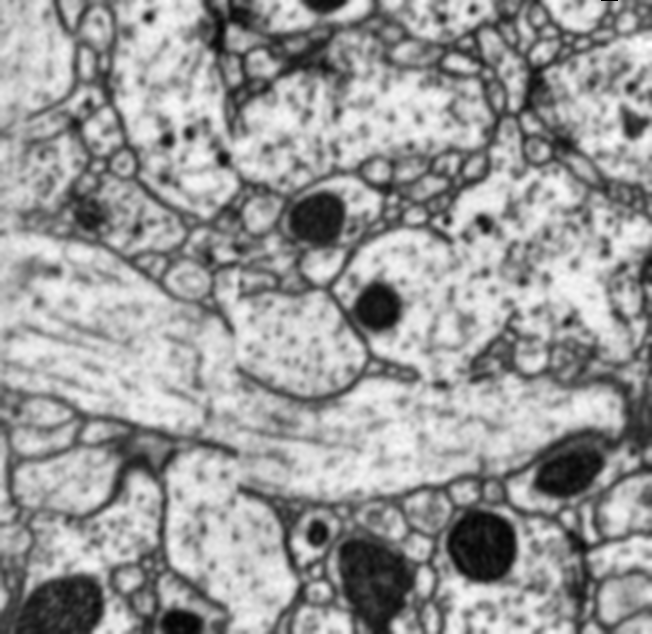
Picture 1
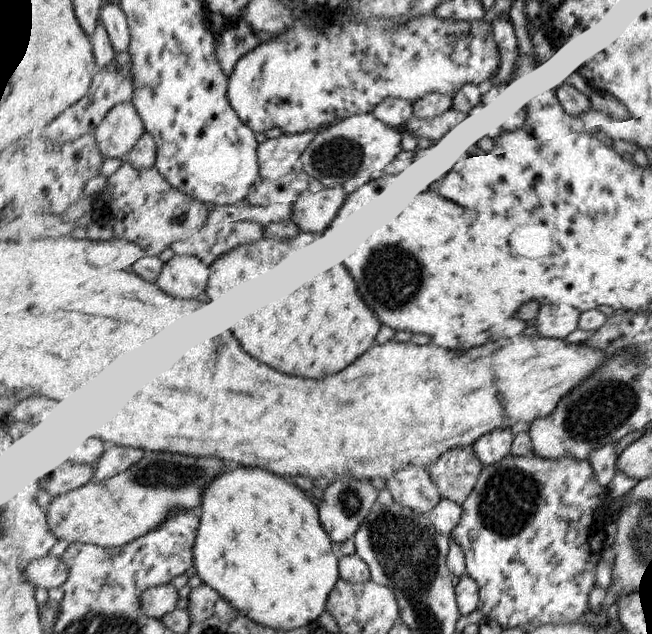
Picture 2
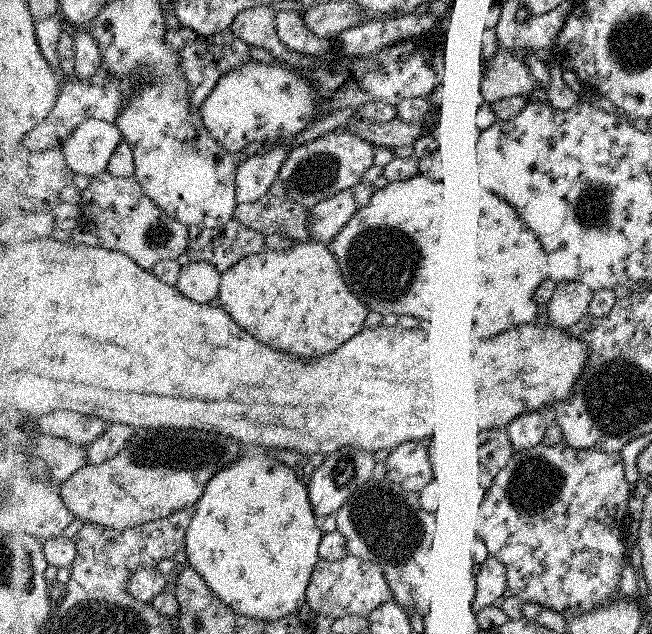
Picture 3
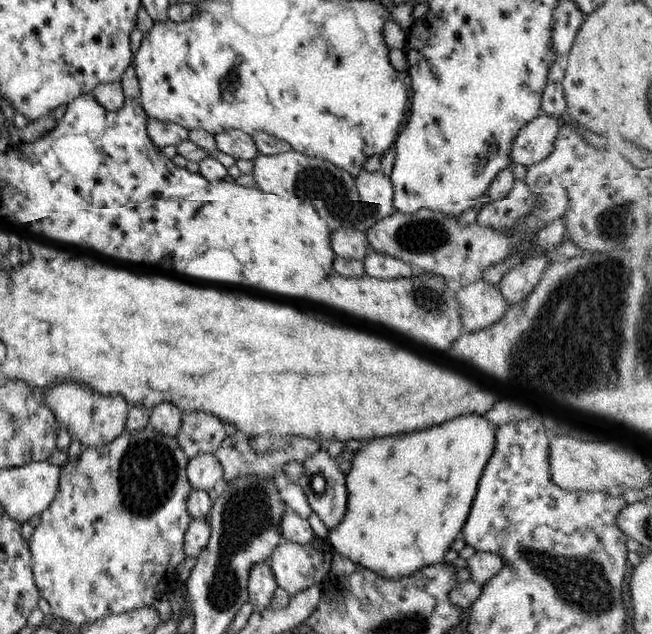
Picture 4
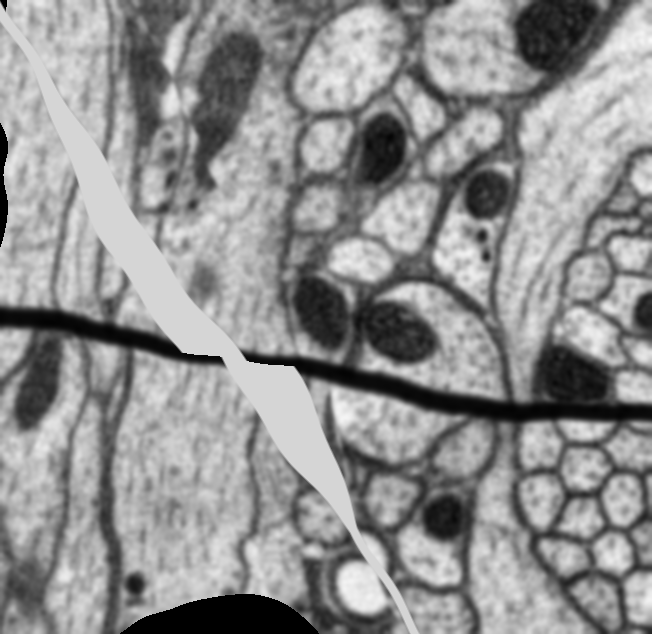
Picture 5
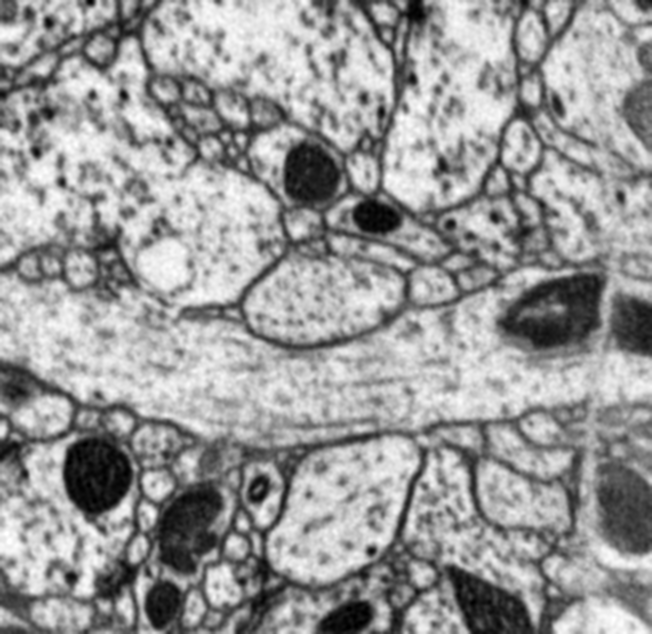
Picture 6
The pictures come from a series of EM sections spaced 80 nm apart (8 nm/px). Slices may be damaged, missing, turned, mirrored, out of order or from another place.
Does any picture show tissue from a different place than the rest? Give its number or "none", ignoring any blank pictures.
5

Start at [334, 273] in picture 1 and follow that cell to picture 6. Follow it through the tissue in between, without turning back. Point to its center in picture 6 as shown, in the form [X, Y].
[300, 225]

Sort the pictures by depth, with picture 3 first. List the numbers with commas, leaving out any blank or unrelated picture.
3, 2, 1, 6, 4

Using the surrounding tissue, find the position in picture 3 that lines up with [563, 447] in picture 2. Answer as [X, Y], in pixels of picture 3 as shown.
[585, 440]

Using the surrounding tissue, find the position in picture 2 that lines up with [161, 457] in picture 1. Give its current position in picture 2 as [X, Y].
[185, 479]

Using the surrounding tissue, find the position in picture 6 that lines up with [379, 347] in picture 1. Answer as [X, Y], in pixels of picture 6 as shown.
[230, 292]

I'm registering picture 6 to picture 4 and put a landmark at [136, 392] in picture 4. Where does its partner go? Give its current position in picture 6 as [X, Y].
[79, 398]

